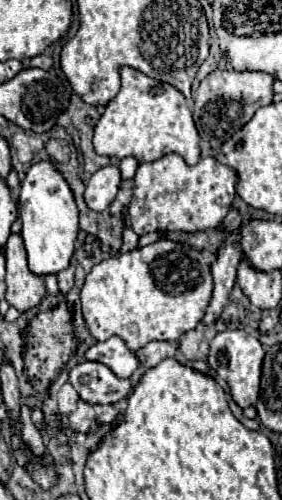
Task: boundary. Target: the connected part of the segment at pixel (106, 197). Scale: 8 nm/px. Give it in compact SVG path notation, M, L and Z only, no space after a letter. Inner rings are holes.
M117 165L101 167L85 185L85 201L93 211L105 211L115 199L121 183L121 173Z

